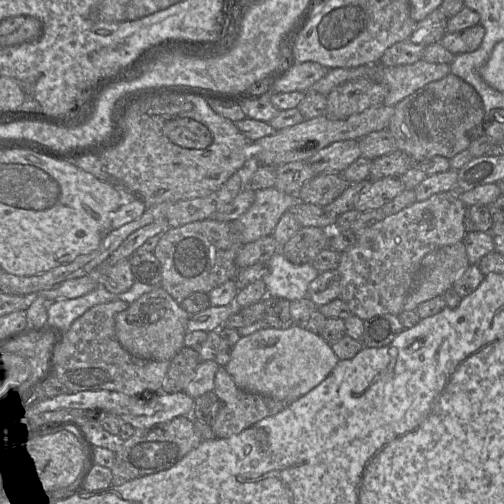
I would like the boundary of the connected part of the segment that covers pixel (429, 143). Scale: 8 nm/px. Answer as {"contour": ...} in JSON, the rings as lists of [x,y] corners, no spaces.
{"contour":[[[449,73],[401,100],[394,107],[387,129],[393,135],[397,150],[409,155],[415,163],[435,156],[451,159],[468,149],[468,132],[482,124],[485,110],[481,96],[467,82]]]}

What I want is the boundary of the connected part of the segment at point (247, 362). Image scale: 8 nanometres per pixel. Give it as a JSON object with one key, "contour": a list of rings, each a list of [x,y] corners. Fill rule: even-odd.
{"contour":[[[293,325],[287,329],[267,327],[240,337],[224,368],[240,389],[292,403],[321,384],[338,361],[331,345],[320,335]]]}

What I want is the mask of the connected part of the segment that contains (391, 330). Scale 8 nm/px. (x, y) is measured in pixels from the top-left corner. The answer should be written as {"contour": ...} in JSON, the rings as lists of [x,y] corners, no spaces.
{"contour":[[[380,314],[364,320],[363,347],[380,348],[389,345],[403,330],[398,315]]]}

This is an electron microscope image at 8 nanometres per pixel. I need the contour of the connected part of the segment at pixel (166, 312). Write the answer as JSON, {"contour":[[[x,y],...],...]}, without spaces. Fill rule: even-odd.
{"contour":[[[161,286],[139,297],[115,317],[115,335],[121,346],[131,355],[148,360],[171,361],[184,347],[189,315]]]}

